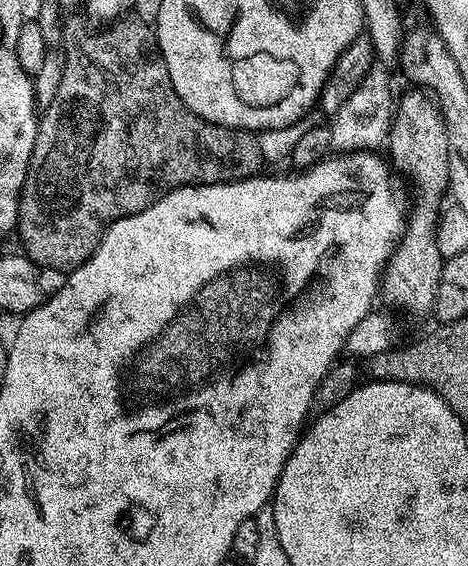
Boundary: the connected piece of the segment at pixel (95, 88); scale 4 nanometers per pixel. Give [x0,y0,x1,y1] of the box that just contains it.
[18,18,266,274]

